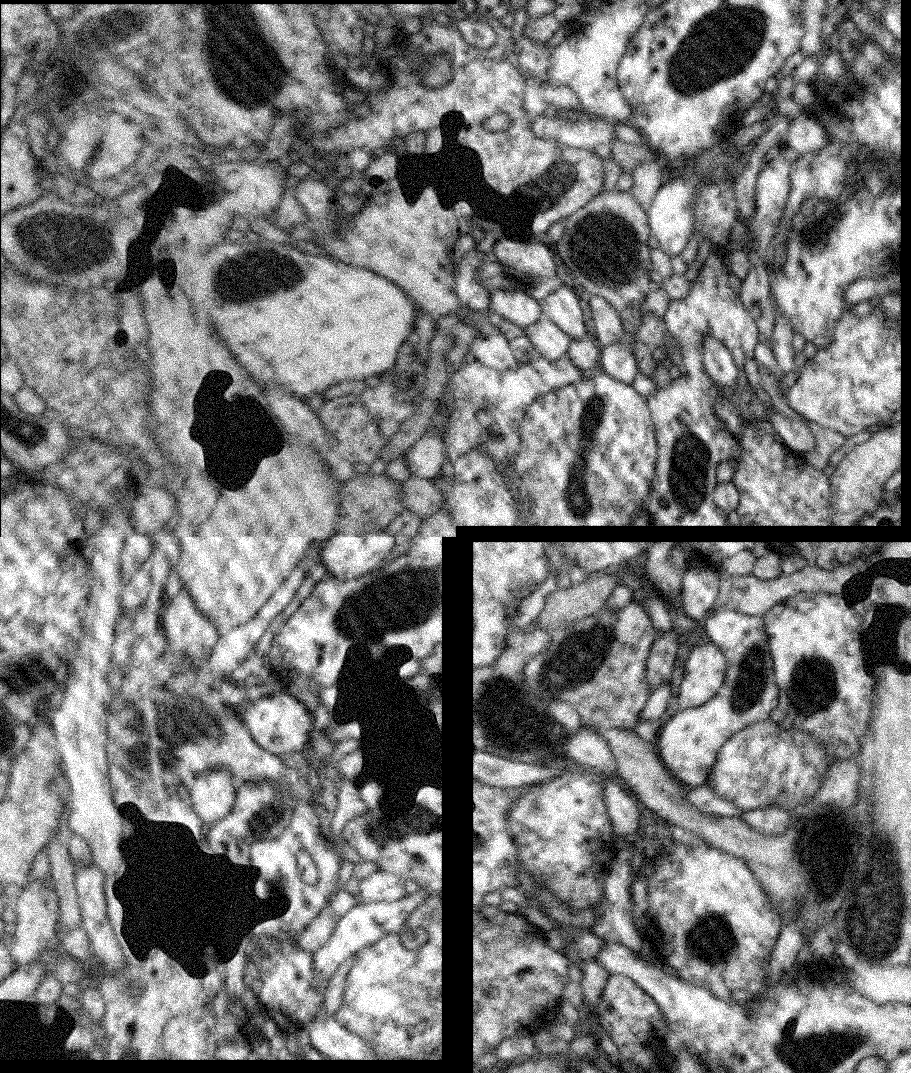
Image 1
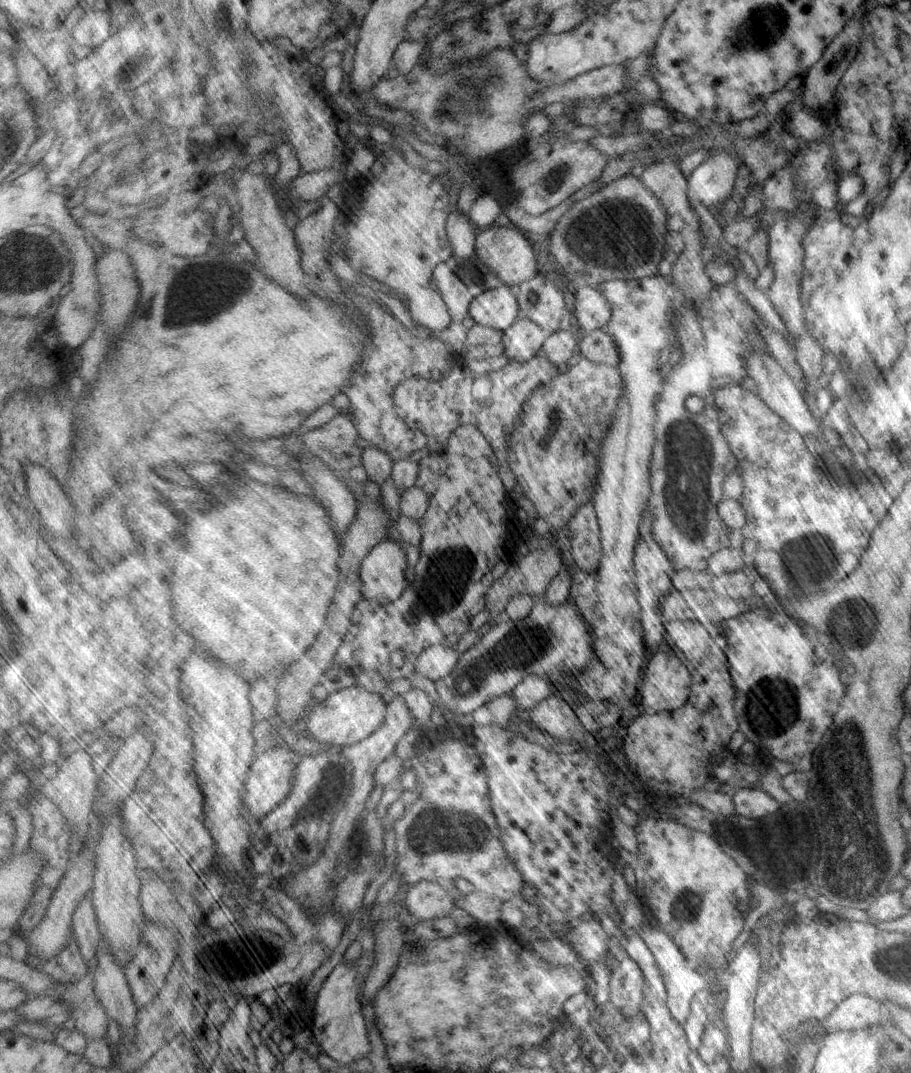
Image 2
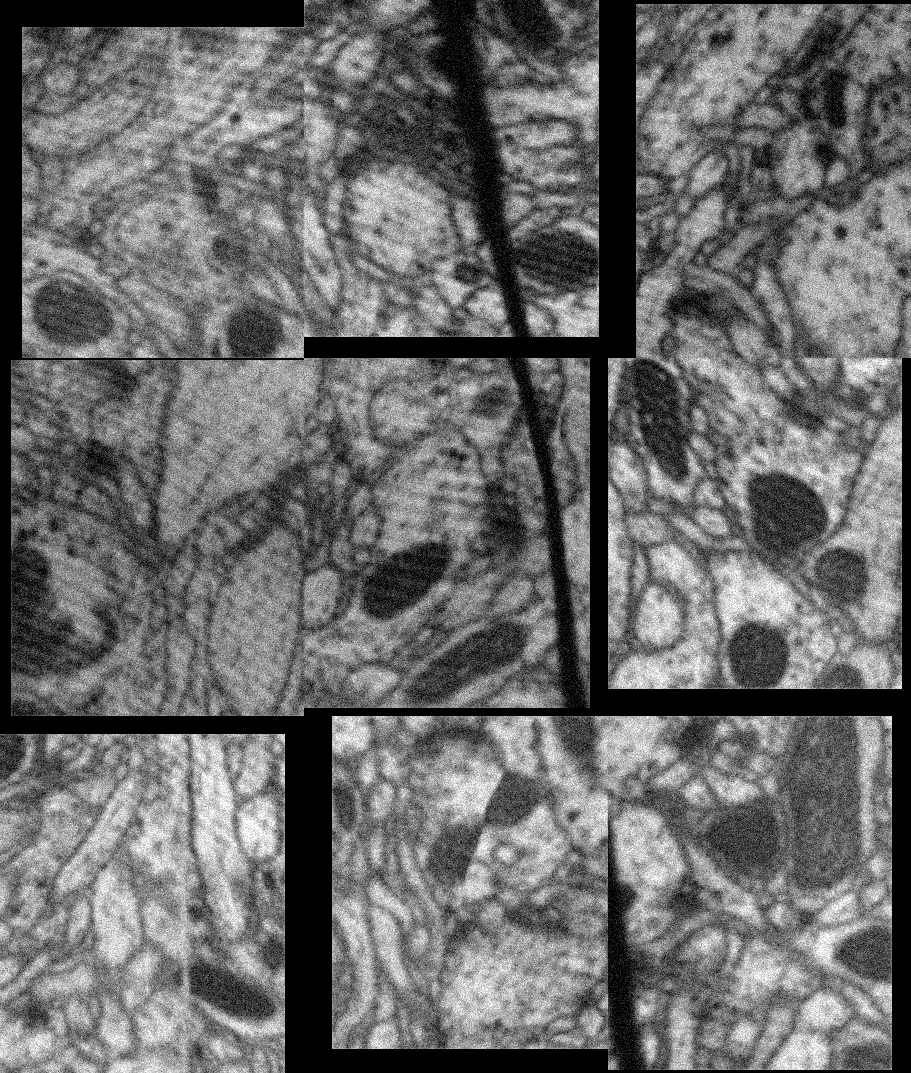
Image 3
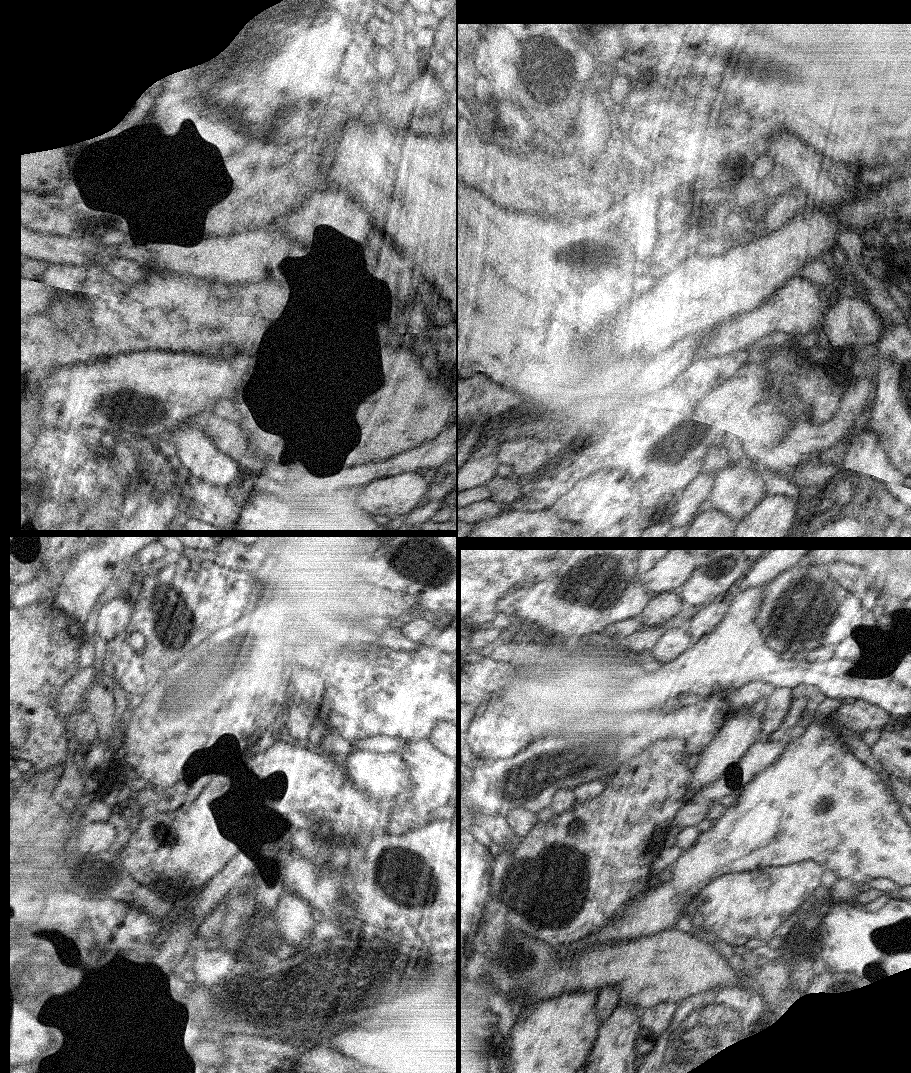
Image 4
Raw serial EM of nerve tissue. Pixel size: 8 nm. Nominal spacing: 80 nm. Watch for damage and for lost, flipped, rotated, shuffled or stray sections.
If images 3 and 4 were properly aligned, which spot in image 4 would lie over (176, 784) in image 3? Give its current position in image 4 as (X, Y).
(197, 330)

